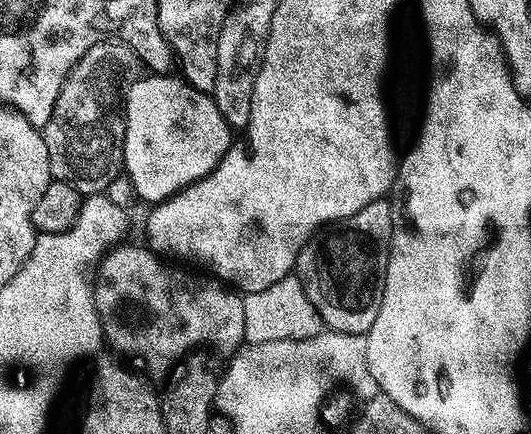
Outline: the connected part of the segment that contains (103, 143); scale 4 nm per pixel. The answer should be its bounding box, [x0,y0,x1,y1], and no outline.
[42,40,142,196]

